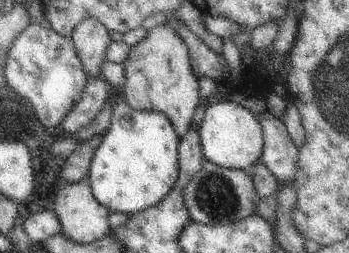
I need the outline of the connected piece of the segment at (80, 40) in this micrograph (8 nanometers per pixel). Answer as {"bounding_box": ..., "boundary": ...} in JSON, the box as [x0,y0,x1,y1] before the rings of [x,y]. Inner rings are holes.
{"bounding_box":[71,17,112,77],"boundary":[[[94,17],[82,19],[71,38],[88,76],[103,77],[102,65],[106,62],[106,51],[112,41],[104,24]]]}

